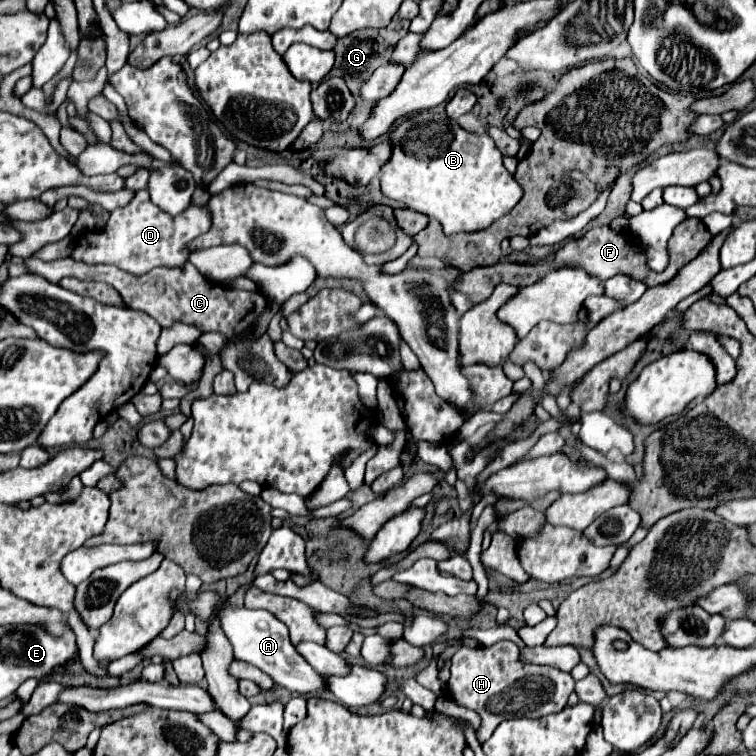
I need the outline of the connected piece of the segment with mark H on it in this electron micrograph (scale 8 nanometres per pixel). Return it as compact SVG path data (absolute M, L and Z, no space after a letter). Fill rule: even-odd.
M499 641L491 647L469 647L461 645L455 655L451 657L451 677L445 685L445 693L449 699L453 699L457 705L467 707L475 711L481 717L481 727L477 729L479 743L487 741L495 727L501 721L507 719L539 719L551 713L559 713L567 705L567 697L573 693L575 681L569 673L555 669L555 667L543 667L543 665L531 665L519 661L519 647L513 641Z

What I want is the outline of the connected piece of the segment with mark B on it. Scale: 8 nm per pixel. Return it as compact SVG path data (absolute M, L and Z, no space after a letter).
M433 109L421 111L403 119L395 131L389 133L393 143L393 157L381 167L381 191L385 197L403 203L407 209L419 211L427 217L437 219L443 225L447 235L461 231L481 231L487 229L493 221L509 213L521 199L523 189L513 179L513 175L501 163L501 151L495 147L493 139L485 133L471 133L461 129L445 113L435 113Z

